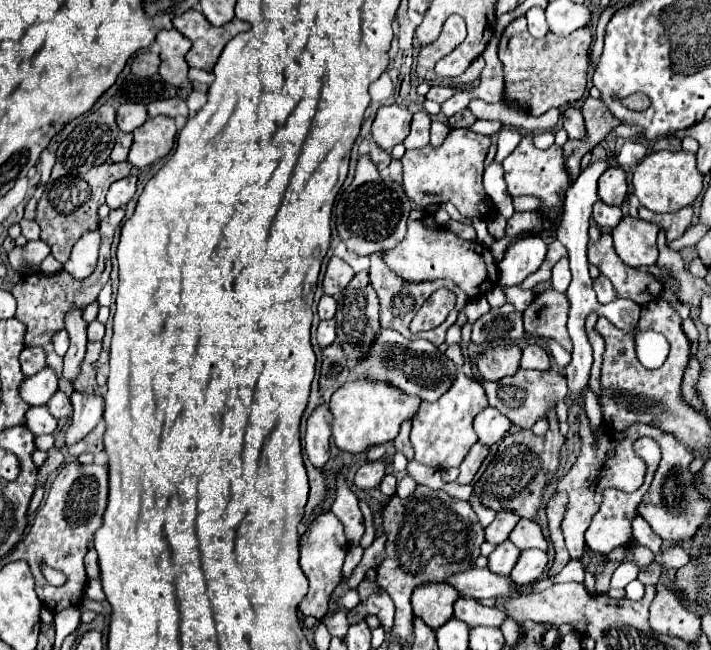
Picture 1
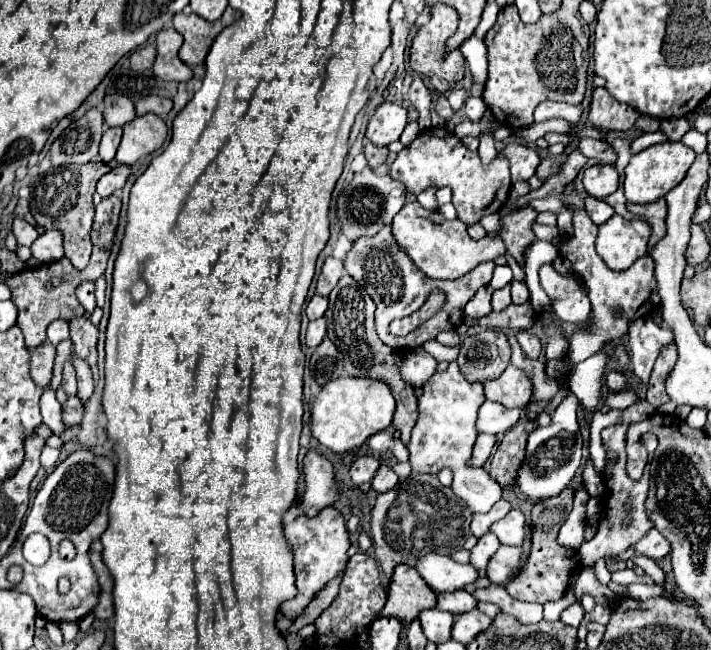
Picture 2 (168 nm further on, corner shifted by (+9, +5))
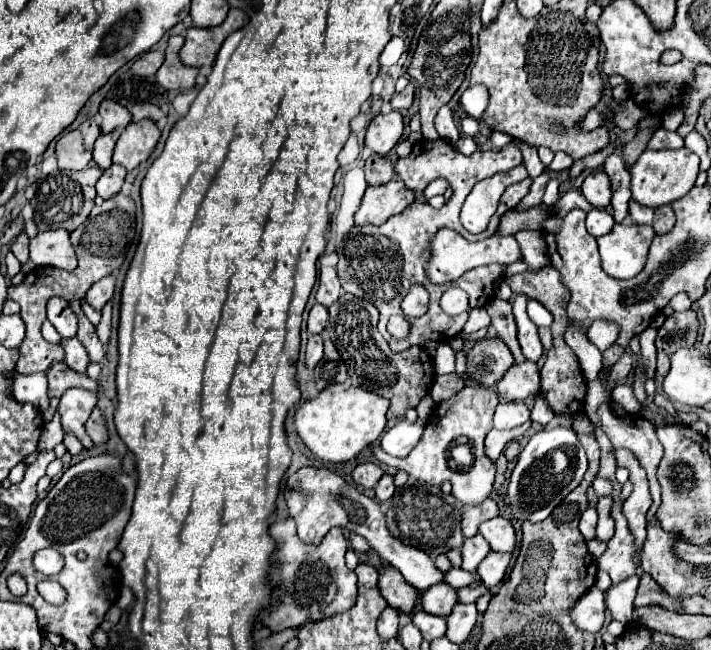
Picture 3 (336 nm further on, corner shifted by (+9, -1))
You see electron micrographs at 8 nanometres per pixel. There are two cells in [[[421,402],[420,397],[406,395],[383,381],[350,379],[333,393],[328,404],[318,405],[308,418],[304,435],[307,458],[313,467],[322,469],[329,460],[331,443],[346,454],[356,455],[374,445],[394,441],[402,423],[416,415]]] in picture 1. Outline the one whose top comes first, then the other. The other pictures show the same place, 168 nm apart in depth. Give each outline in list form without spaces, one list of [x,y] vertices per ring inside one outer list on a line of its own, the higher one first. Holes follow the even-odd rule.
[[[350,379],[333,393],[328,402],[328,411],[333,416],[331,443],[346,454],[356,455],[374,445],[394,441],[402,423],[416,415],[421,402],[420,397],[406,395],[383,381]]]
[[[323,403],[312,411],[306,424],[304,448],[307,458],[317,469],[322,469],[329,460],[332,419],[328,404]]]

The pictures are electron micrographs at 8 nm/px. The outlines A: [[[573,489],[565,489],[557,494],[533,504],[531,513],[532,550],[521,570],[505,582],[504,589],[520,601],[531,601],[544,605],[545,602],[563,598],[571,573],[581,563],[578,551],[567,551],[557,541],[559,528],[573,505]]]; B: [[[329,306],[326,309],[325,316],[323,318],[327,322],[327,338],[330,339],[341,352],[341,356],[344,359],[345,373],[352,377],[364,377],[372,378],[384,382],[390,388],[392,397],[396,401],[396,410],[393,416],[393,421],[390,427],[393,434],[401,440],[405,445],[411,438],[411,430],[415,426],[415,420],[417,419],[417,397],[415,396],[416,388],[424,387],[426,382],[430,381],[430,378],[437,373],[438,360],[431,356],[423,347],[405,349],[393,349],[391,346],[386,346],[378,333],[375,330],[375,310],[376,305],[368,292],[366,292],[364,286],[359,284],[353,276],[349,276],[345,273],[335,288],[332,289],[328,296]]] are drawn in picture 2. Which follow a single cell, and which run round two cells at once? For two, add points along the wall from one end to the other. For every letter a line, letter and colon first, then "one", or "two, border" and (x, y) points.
A: one
B: two, border (395, 349), (393, 356), (398, 374), (413, 389)

